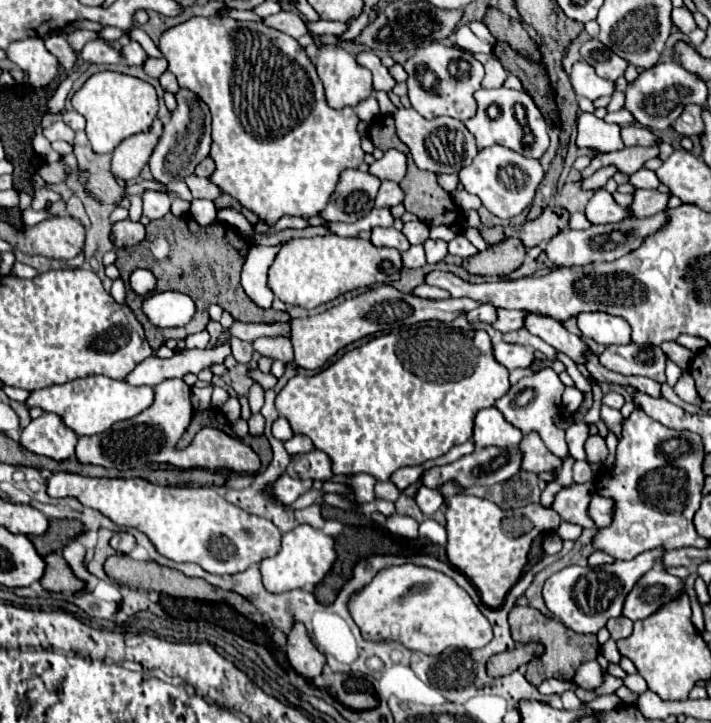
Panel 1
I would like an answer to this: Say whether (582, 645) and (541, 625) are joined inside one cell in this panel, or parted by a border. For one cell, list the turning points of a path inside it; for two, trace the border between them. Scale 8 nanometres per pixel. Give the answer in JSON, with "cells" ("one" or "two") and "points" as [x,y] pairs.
{"cells":"one","points":[[559,642]]}

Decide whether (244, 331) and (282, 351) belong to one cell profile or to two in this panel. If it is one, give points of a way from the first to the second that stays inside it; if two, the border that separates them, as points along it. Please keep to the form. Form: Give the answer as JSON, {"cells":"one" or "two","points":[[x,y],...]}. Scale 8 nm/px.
{"cells":"two","points":[[252,343],[256,338],[262,336],[289,337]]}

